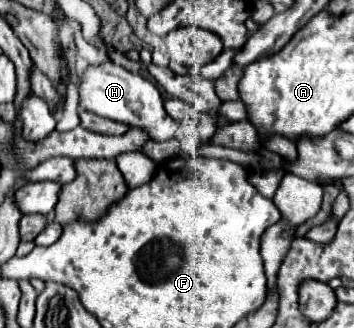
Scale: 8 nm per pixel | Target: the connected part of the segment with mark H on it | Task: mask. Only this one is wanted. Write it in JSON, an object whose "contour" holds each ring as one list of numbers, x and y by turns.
{"contour":[[106,61,98,67,88,67,82,75,80,83,80,99,86,111,92,111,100,117,122,121,130,127,138,127,150,135,154,141,168,141,172,137,178,137,178,123,164,111,164,101,154,83,148,79,126,71,124,67]]}

